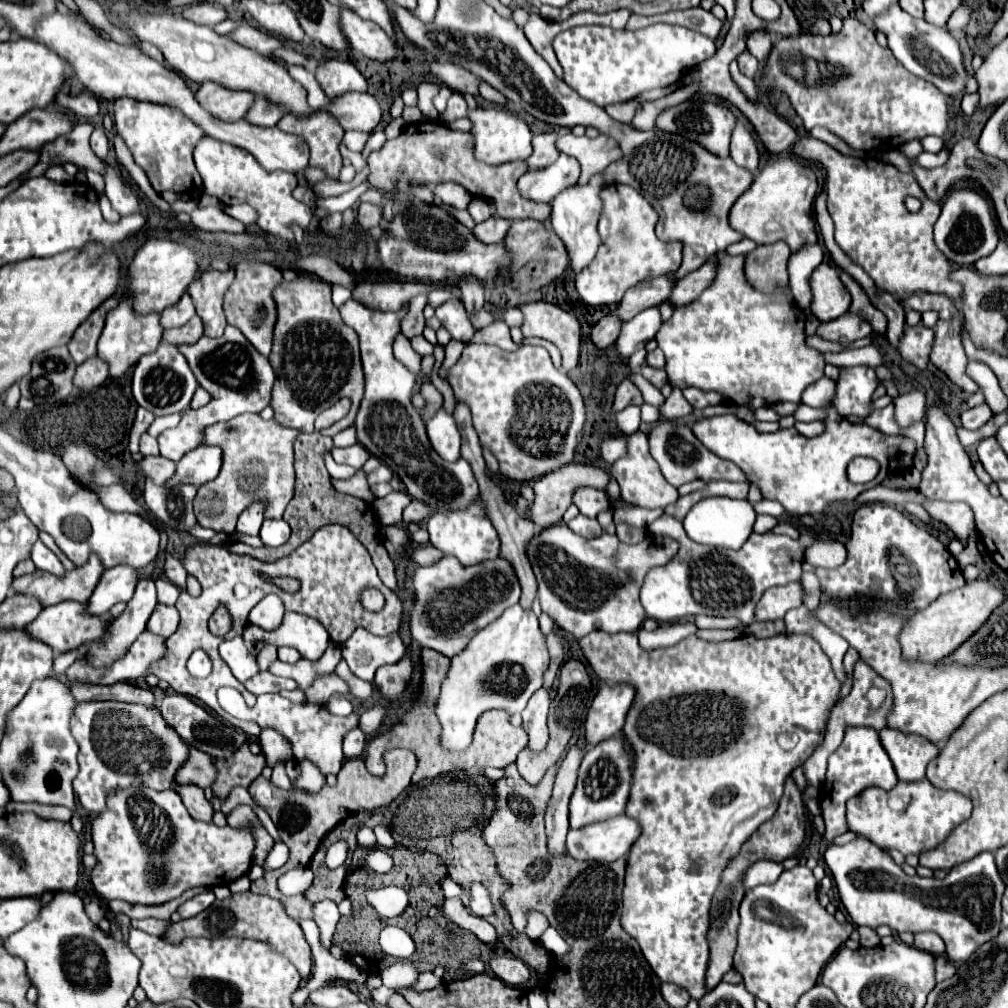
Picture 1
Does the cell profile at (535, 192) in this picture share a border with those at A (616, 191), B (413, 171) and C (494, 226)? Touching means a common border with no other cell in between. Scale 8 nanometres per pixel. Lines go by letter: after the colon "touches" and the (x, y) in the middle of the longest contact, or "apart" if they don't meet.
A: apart
B: touches (528, 197)
C: apart

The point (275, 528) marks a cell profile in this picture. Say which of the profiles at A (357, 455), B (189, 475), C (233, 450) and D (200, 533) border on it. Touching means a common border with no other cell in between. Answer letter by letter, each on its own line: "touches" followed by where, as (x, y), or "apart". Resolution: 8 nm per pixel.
A: apart
B: apart
C: touches (273, 519)
D: apart

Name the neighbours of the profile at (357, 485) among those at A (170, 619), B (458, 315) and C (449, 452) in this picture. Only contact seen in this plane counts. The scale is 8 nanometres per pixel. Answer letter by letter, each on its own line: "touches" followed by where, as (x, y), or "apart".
A: apart
B: apart
C: apart

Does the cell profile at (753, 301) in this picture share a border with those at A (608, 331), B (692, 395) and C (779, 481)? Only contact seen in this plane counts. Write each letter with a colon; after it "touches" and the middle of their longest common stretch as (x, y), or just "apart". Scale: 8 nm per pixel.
A: apart
B: touches (705, 390)
C: touches (746, 407)

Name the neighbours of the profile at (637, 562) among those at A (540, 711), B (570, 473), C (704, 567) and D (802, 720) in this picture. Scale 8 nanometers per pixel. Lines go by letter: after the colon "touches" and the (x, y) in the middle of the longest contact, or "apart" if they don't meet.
A: apart
B: touches (550, 526)
C: touches (657, 566)
D: touches (607, 632)

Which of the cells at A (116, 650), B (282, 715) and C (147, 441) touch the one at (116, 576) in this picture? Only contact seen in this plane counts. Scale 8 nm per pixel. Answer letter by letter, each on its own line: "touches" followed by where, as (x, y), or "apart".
A: touches (135, 588)
B: apart
C: apart

